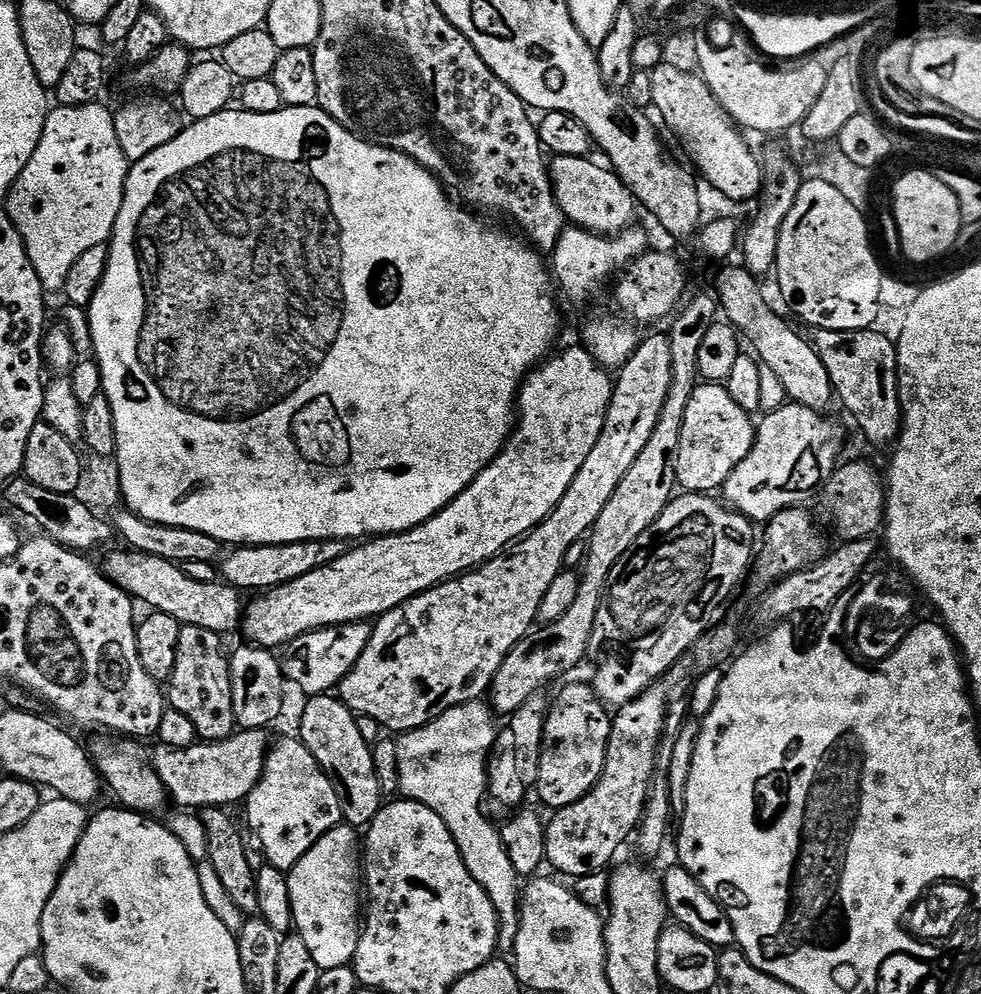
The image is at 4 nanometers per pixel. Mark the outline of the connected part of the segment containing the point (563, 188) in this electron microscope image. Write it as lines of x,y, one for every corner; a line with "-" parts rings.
552,156
546,168
552,182
552,193
569,225
601,234
623,232
633,227
635,220
632,219
638,212
638,205
632,192
611,167
601,164
595,164
588,156

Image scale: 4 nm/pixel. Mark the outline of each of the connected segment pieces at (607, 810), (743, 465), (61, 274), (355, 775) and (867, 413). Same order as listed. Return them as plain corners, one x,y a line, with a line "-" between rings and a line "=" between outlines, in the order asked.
657,682
629,704
615,709
602,778
598,778
586,798
555,809
552,821
547,821
544,841
549,865
571,878
605,871
628,835
637,831
652,778
658,771
656,757
660,755
660,740
664,736
669,695
670,688
=
785,402
778,410
767,413
763,417
765,420
759,421
750,454
746,454
746,458
742,458
742,462
734,466
730,478
726,478
722,489
723,503
753,522
767,522
782,510
799,508
808,502
804,500
810,499
812,495
815,497
841,463
840,451
844,448
843,430
824,415
823,411
791,402
=
104,102
87,104
86,106
74,106
73,108
56,106
49,111
48,117
46,118
46,126
42,130
42,138
38,142
38,150
34,150
34,158
30,158
30,162
26,162
26,170
22,170
22,174
16,179
12,189
8,191
8,199
6,201
8,217
14,222
18,234
24,239
26,254
30,258
30,262
34,266
38,278
42,282
45,293
59,293
63,289
66,278
70,274
70,266
74,266
74,262
78,262
78,258
82,258
82,254
86,254
86,250
90,250
90,246
108,244
111,241
112,231
114,230
116,219
118,218
118,214
122,208
122,202
124,201
124,183
128,181
129,171
130,161
126,154
122,152
121,143
118,142
113,109
108,109
104,105
=
321,694
311,697
307,702
309,704
300,716
298,738
332,779
332,784
340,796
343,823
353,826
371,824
382,807
382,793
372,757
373,745
368,744
366,738
362,738
356,716
344,705
343,700
332,694
=
813,329
810,334
832,389
851,412
865,438
874,446
891,447
903,428
897,348
893,339
872,329
830,331

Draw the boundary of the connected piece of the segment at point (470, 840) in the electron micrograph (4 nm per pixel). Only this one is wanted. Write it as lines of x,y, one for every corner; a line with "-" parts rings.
483,699
454,706
426,726
405,732
396,740
397,764
399,791
407,799
430,806
446,822
466,870
494,902
500,923
499,947
511,949
520,925
522,877
514,870
514,862
510,862
500,828
488,821
483,808
484,796
489,795
489,759
498,733
495,718
493,709

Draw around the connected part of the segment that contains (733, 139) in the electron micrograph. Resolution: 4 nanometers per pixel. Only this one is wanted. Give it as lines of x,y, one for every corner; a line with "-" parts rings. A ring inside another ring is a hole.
666,63
657,65
651,73
654,82
652,108
660,111
665,126
688,147
688,152
692,155
692,164
701,172
702,180
720,190
722,194
726,194
726,197
733,202
750,199
753,201
759,197
761,194
761,161
758,159
757,153
754,154
748,149
747,142
740,137
741,129
728,117
726,110
718,102
718,98
714,98
710,86
706,86
703,76
695,72
678,70
677,67

